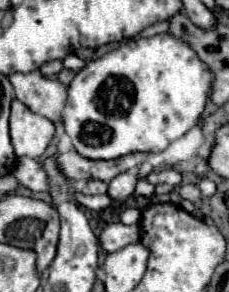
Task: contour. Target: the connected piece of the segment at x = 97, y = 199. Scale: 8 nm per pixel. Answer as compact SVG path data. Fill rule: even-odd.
M77 189L75 197L77 197L77 201L79 201L81 205L85 205L87 209L95 209L95 211L105 209L105 207L109 207L109 205L111 205L111 199L109 199L107 195L95 195L95 197L87 197L87 195L81 195L81 193L79 193L79 189Z

